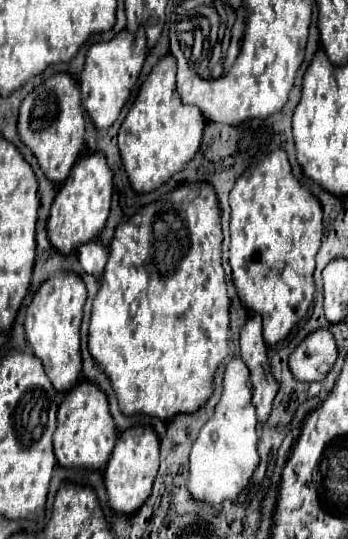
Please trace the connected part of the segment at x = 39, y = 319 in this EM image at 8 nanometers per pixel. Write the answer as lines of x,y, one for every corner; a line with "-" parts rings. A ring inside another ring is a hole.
59,272
47,278
33,296
27,308
25,332
33,354
43,362
45,372
59,392
67,392
81,378
81,352
79,352
79,328
83,320
87,290
85,282
75,272

